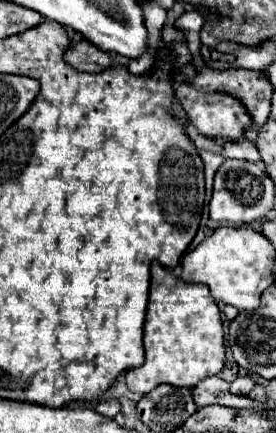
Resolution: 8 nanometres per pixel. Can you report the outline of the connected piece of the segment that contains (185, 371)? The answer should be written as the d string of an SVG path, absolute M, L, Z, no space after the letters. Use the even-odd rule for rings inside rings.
M153 261L143 343L145 363L125 373L127 387L133 393L147 395L161 383L169 383L173 387L195 387L201 379L217 375L225 365L223 321L209 287L201 283L187 283Z

